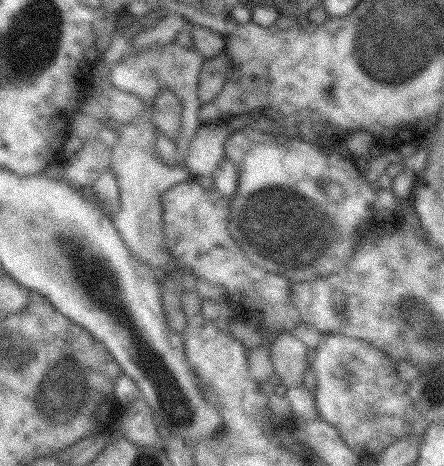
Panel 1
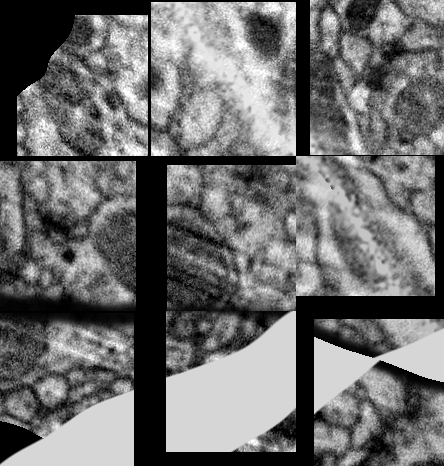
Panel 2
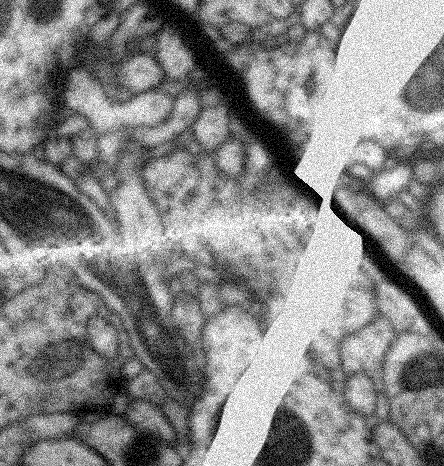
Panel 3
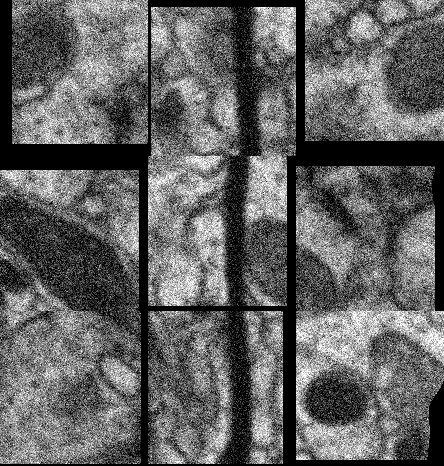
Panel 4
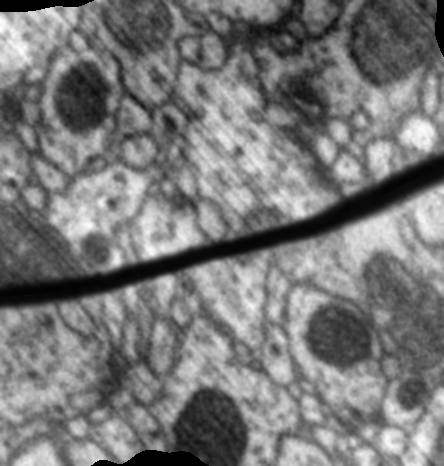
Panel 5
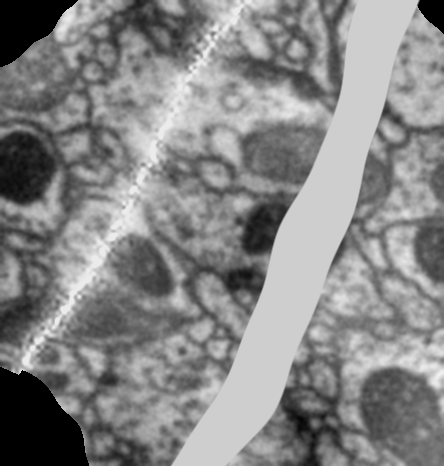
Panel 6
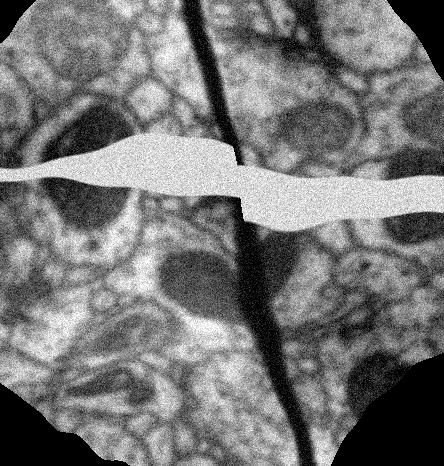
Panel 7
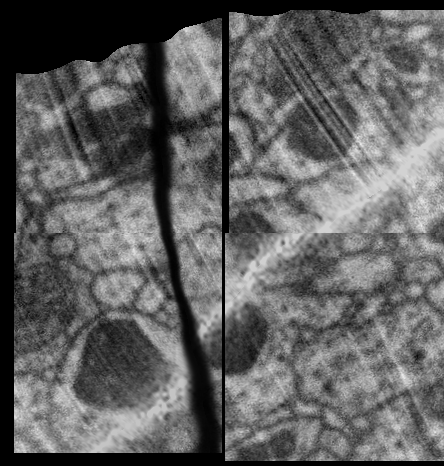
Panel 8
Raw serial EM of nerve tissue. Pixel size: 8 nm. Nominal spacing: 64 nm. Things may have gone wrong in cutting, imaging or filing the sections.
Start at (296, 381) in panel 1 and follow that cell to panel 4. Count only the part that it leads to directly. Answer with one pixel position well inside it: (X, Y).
(258, 379)

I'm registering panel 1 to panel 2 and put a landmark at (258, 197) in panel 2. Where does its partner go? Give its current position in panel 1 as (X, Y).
(229, 296)

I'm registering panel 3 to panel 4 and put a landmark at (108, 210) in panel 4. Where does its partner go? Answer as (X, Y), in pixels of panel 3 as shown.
(64, 155)

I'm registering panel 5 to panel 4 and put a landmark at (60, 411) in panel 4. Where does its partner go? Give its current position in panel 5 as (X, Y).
(23, 358)

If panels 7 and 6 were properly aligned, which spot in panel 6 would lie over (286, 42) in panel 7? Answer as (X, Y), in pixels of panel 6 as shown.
(296, 78)

